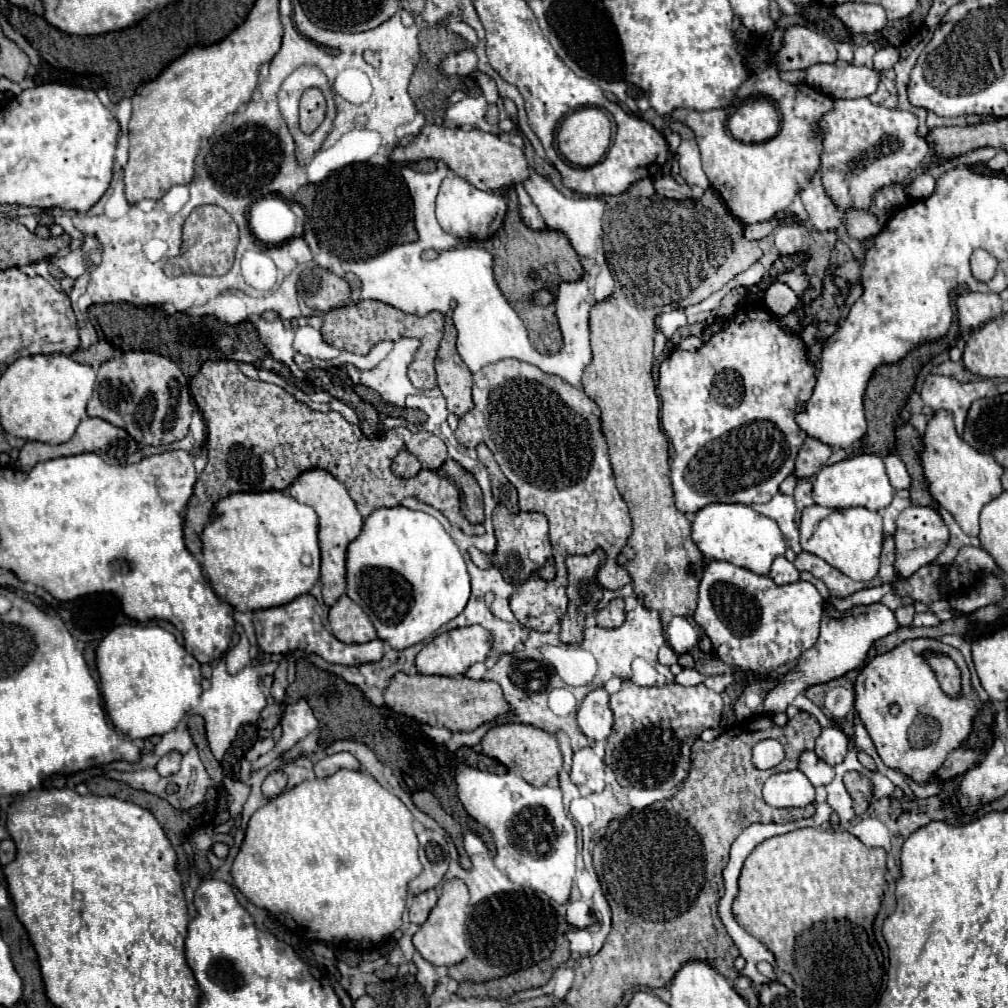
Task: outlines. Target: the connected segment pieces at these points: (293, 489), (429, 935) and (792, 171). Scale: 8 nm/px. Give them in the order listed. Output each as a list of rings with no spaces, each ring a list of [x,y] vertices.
[[[313,469],[297,477],[297,481],[287,489],[293,499],[305,503],[315,509],[319,517],[319,545],[321,545],[321,583],[323,583],[323,601],[331,607],[341,595],[345,595],[347,581],[345,581],[345,563],[347,563],[347,547],[349,541],[355,541],[361,533],[363,517],[357,511],[353,499],[349,497],[347,489],[327,471]]]
[[[451,879],[443,885],[443,893],[429,913],[429,919],[419,927],[419,931],[413,935],[413,945],[421,953],[425,961],[431,965],[445,965],[451,967],[455,963],[461,963],[465,957],[471,954],[471,948],[467,940],[467,903],[469,903],[469,891],[461,879]]]
[[[773,67],[750,74],[735,94],[734,100],[743,101],[761,95],[773,97],[783,117],[781,131],[763,143],[741,143],[729,135],[725,119],[732,111],[730,105],[713,111],[675,109],[671,113],[675,121],[681,121],[693,129],[709,185],[721,193],[727,209],[741,223],[759,223],[775,217],[779,211],[789,207],[799,189],[809,183],[819,167],[823,149],[819,119],[829,113],[829,109],[833,109],[831,97],[825,97],[807,83],[793,85],[783,81]]]

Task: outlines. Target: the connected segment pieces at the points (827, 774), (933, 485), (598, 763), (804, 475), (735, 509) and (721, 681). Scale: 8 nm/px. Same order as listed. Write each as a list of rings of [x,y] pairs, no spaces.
[[[805,751],[799,757],[799,771],[803,771],[807,775],[807,779],[819,787],[819,785],[829,785],[835,777],[835,771],[831,765],[827,765],[825,761],[821,761],[815,751]]]
[[[939,409],[929,419],[923,435],[923,449],[919,451],[919,461],[923,467],[923,475],[931,497],[955,517],[955,521],[967,535],[977,537],[979,513],[983,505],[1003,493],[1003,487],[1001,487],[1003,467],[997,465],[997,461],[993,461],[989,453],[981,453],[963,441],[961,435],[957,435],[955,431],[953,413],[945,409]]]
[[[591,747],[573,753],[571,781],[577,787],[587,787],[591,793],[601,793],[605,789],[603,775],[605,775],[605,763],[593,753]]]
[[[807,437],[799,455],[797,455],[797,463],[795,463],[795,477],[797,479],[809,479],[813,477],[823,465],[825,461],[831,457],[831,447],[823,445],[817,439]]]
[[[713,503],[697,511],[693,521],[693,541],[707,559],[729,561],[757,575],[767,575],[775,557],[785,555],[787,541],[779,525],[741,503]]]
[[[715,675],[715,677],[707,677],[705,685],[717,693],[725,691],[725,685],[729,685],[735,679],[735,675]]]

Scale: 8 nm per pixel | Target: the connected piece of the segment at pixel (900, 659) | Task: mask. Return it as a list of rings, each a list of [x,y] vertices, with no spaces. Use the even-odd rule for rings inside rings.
[[[915,639],[915,641],[905,641],[899,647],[895,647],[893,651],[875,657],[873,661],[869,661],[861,669],[861,673],[855,681],[855,709],[857,709],[865,729],[869,731],[883,763],[887,767],[899,769],[901,773],[915,779],[917,783],[925,783],[943,765],[947,753],[957,749],[967,739],[967,735],[971,733],[971,723],[973,723],[973,717],[977,715],[977,693],[971,687],[969,669],[967,669],[963,655],[959,651],[951,651],[949,645],[945,645],[937,639]],[[925,651],[937,651],[937,655],[947,655],[957,663],[957,667],[961,671],[961,693],[959,693],[959,697],[949,697],[941,689],[935,671],[931,669],[931,665],[927,663],[927,659],[923,655]],[[891,705],[899,707],[899,715],[891,715]]]

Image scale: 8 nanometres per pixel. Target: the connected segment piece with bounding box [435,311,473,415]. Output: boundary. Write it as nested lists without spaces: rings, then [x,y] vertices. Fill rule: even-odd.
[[[453,311],[445,313],[445,335],[441,339],[439,353],[435,359],[435,371],[437,371],[439,389],[447,399],[447,409],[455,415],[463,415],[473,407],[471,401],[473,377],[455,349],[457,333],[451,315]]]

